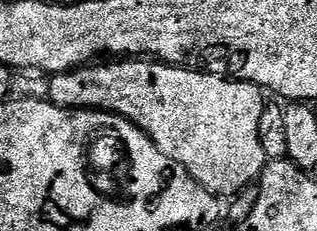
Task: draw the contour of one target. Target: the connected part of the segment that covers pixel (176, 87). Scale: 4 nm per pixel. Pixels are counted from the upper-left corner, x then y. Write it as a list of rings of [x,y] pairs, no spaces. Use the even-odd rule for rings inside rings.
[[[125,57],[120,61],[105,61],[102,67],[98,65],[86,65],[79,67],[75,71],[61,71],[57,75],[52,76],[48,81],[49,92],[47,98],[50,103],[56,107],[75,107],[78,111],[109,111],[112,115],[123,117],[127,121],[131,121],[139,129],[143,129],[143,133],[147,133],[147,137],[151,137],[151,141],[155,141],[155,145],[159,149],[159,153],[167,153],[167,157],[171,157],[171,161],[175,161],[179,165],[183,165],[183,169],[187,169],[187,173],[191,173],[191,177],[195,181],[199,181],[199,185],[203,185],[203,189],[207,189],[213,195],[218,197],[226,197],[225,195],[237,195],[245,186],[256,184],[261,178],[261,170],[264,169],[267,162],[263,153],[263,145],[259,145],[259,117],[263,113],[266,100],[261,99],[263,96],[262,88],[256,87],[254,83],[242,83],[241,80],[223,75],[210,75],[201,69],[186,69],[183,67],[174,67],[171,63],[163,63],[154,61],[149,57]]]

